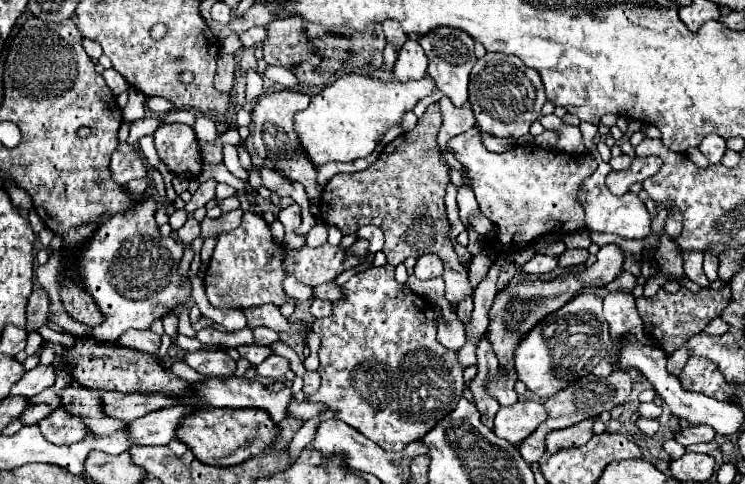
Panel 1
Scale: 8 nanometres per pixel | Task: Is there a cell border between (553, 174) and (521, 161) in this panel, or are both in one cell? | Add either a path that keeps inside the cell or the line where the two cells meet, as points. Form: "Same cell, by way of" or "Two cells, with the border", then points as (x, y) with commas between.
Same cell, by way of (537, 170)

